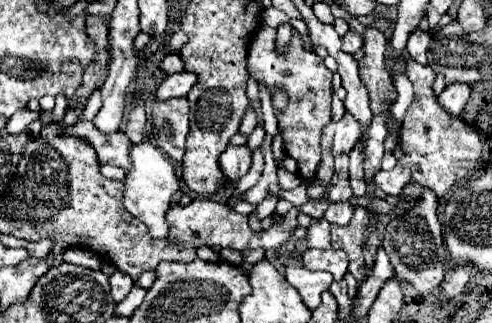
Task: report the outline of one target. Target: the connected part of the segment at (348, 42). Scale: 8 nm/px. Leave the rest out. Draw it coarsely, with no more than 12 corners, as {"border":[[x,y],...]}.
{"border":[[349,30],[343,40],[343,50],[355,54],[363,46],[363,38]]}

